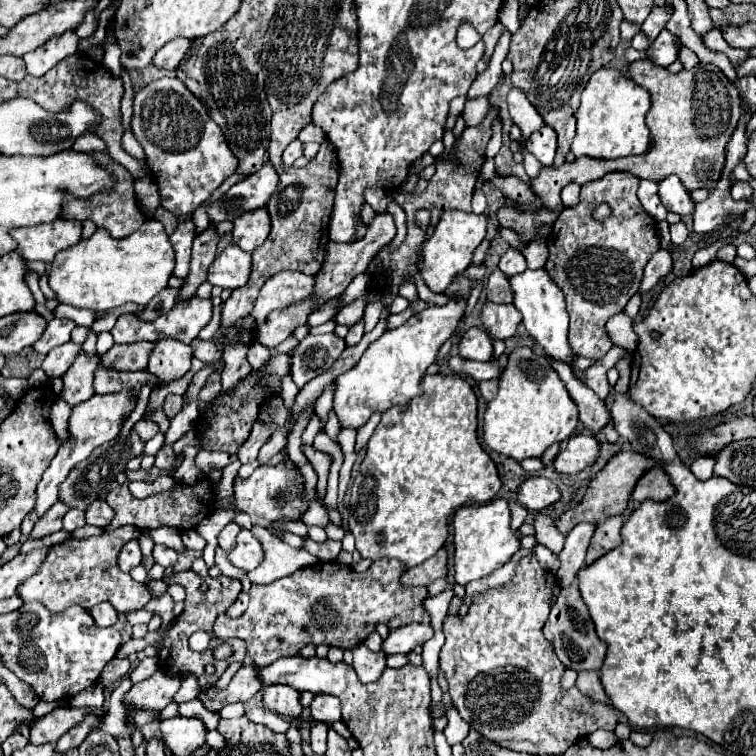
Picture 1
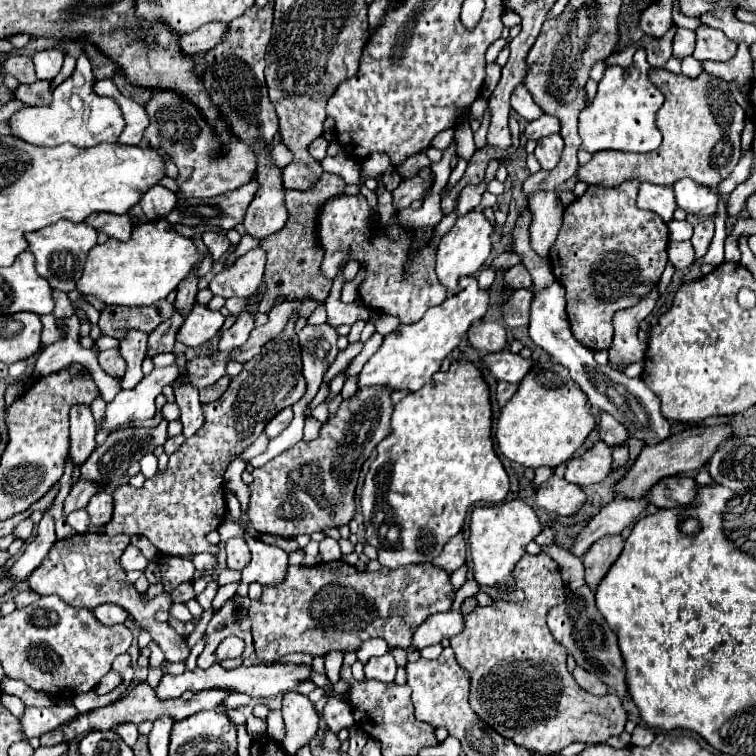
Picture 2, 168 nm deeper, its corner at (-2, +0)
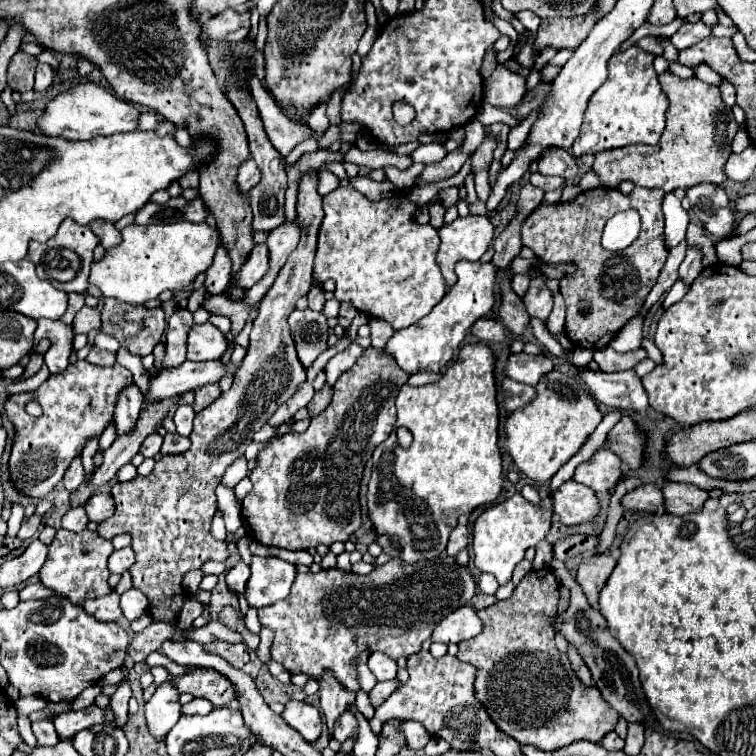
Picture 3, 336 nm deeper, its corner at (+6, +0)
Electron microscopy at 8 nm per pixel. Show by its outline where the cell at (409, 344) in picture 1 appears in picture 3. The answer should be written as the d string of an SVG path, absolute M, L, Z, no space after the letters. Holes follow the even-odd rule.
M458 262L456 264L456 276L458 282L446 292L442 302L438 302L436 308L428 316L424 316L420 322L396 330L394 336L386 342L384 352L392 354L394 362L406 372L434 372L438 374L446 362L452 358L454 350L464 340L468 328L490 312L494 306L494 280L496 280L496 266L494 264L480 264L480 262Z

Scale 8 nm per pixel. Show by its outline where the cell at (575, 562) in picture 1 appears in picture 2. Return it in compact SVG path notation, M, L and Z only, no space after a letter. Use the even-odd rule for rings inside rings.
M648 496L636 498L636 500L632 500L632 498L614 498L578 534L578 538L572 546L572 554L582 556L602 536L620 534L626 526L630 526L648 508L648 504L650 504Z

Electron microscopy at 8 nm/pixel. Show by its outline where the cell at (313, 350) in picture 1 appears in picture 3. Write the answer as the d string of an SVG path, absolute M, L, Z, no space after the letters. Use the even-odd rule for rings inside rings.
M294 310L288 318L296 352L304 368L310 368L310 364L328 348L328 324L326 318L320 312L312 310Z

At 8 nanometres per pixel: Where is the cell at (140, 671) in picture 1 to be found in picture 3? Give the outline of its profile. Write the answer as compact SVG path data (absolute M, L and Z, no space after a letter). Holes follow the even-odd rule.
M50 720L48 722L34 722L32 730L38 740L38 746L56 746L60 742L60 736L56 734L56 728Z

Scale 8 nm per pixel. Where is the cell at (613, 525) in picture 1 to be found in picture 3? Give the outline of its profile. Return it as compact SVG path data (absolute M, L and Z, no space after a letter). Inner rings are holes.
M594 554L594 556L588 556L578 566L576 582L582 586L588 602L594 608L598 608L598 592L606 584L606 580L612 574L614 566L616 566L616 560L610 554Z

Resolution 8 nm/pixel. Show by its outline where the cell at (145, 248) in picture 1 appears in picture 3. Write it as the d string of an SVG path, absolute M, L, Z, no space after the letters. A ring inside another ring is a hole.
M176 222L176 224L150 224L150 226L126 226L122 230L122 242L116 248L108 248L102 260L92 262L90 284L102 290L104 298L114 298L132 306L158 298L164 290L184 290L194 282L196 274L208 270L214 252L220 244L220 234L206 222Z

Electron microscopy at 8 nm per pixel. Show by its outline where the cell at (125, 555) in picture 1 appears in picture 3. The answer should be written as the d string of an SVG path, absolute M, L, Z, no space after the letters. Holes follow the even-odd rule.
M122 548L122 550L114 550L114 552L110 554L108 570L122 574L122 572L130 570L132 564L134 564L134 550L132 550L132 548Z

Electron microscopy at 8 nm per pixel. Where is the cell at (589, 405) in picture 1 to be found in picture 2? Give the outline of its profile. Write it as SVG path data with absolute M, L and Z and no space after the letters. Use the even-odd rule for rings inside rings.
M600 414L598 436L600 436L600 440L604 440L610 448L628 442L628 432L626 432L626 428L624 428L618 420L614 420L610 414Z

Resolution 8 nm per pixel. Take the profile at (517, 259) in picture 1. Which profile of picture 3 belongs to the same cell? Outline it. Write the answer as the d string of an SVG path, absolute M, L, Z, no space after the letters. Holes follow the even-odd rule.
M514 274L514 278L512 278L512 288L514 288L514 292L516 292L520 298L526 294L528 284L530 284L530 278L528 278L526 274Z

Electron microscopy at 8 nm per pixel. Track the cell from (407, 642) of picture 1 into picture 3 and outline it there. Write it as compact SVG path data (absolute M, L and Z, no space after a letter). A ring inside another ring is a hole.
M462 606L460 610L450 612L444 616L442 622L436 624L436 630L432 632L432 642L444 642L444 644L458 644L462 640L468 640L476 634L480 634L482 622L476 616L476 610L470 606Z

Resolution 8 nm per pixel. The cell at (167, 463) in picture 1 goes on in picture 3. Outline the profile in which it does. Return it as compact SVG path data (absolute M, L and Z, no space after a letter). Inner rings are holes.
M166 434L164 436L164 444L162 444L162 454L180 454L184 450L188 450L190 440L180 436L180 434Z

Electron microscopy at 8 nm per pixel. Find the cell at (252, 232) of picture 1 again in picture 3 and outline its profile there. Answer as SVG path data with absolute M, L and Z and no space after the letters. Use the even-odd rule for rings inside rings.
M228 86L228 92L226 92L228 100L234 104L234 108L238 110L238 116L242 118L244 122L244 128L246 128L246 134L248 134L248 144L250 144L250 154L252 158L256 160L256 164L260 166L260 172L262 172L262 180L260 180L260 186L254 186L248 194L248 200L250 200L250 208L254 212L254 220L252 220L252 228L254 232L256 230L274 230L276 226L280 226L284 222L284 192L288 188L288 182L286 182L286 170L284 170L284 158L276 152L276 148L270 144L266 132L264 132L264 126L262 126L262 120L258 116L258 108L256 108L256 102L250 98L250 94L246 90L240 90L236 86Z

